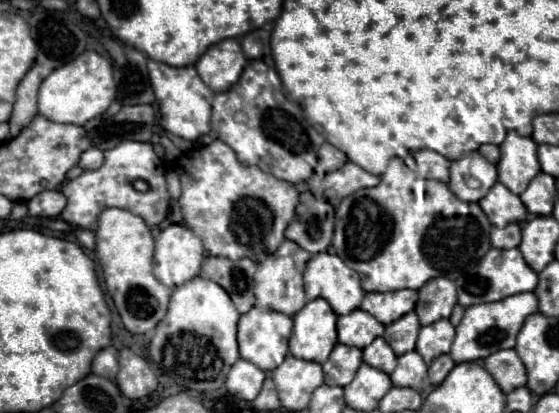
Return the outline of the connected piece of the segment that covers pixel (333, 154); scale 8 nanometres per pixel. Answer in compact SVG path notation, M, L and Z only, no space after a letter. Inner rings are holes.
M324 142L322 148L318 150L318 166L316 166L316 172L324 174L324 172L332 172L332 170L338 170L340 166L344 166L346 162L346 154L340 152L338 148L334 148L332 144Z

